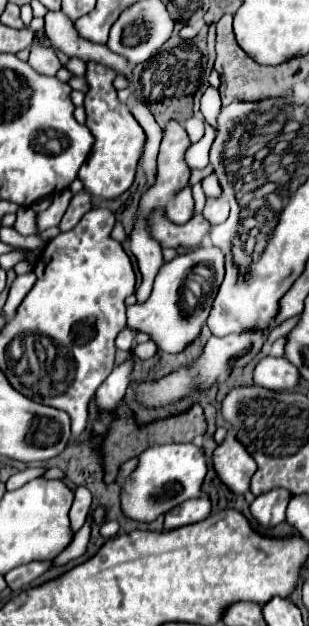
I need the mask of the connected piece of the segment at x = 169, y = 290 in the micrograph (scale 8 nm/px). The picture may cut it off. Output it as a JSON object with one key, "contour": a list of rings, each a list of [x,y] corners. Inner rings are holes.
{"contour":[[[214,245],[198,247],[194,251],[188,251],[184,255],[178,255],[176,259],[164,263],[162,269],[156,275],[154,291],[152,291],[150,299],[144,305],[132,305],[132,307],[128,307],[128,327],[136,329],[136,331],[142,331],[142,333],[150,333],[152,339],[158,343],[158,347],[162,351],[166,351],[166,353],[178,353],[184,347],[188,347],[198,337],[198,333],[204,327],[204,321],[208,317],[208,305],[210,305],[210,301],[206,305],[202,305],[202,307],[192,309],[192,311],[184,311],[180,307],[182,283],[184,283],[186,275],[196,265],[208,265],[208,267],[212,267],[214,273],[216,273],[216,285],[222,283],[222,279],[224,279],[224,253],[218,247],[214,247]]]}

